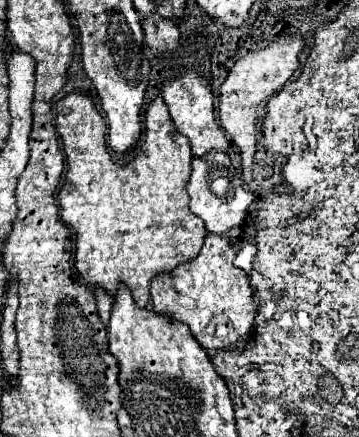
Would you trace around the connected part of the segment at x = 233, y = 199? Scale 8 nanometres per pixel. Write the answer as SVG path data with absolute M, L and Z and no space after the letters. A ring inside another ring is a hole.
M206 152L206 156L192 158L192 174L186 186L190 194L190 210L202 218L208 232L224 234L230 228L238 226L246 218L246 210L254 200L252 192L244 192L244 182L238 176L236 168L230 162L230 156L224 152Z

